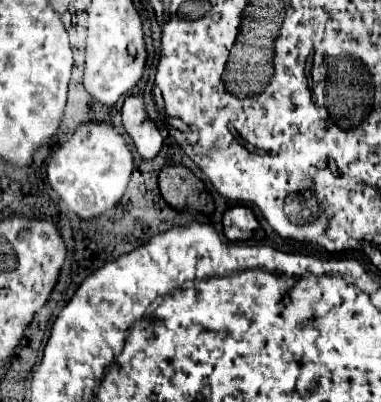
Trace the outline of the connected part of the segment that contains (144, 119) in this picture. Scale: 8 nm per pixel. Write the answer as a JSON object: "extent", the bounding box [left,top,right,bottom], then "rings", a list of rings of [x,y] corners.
{"extent":[121,95,163,159],"rings":[[[129,95],[123,103],[121,115],[123,115],[123,127],[131,135],[139,155],[143,159],[153,159],[163,145],[163,137],[157,125],[149,119],[143,99],[139,95]]]}

